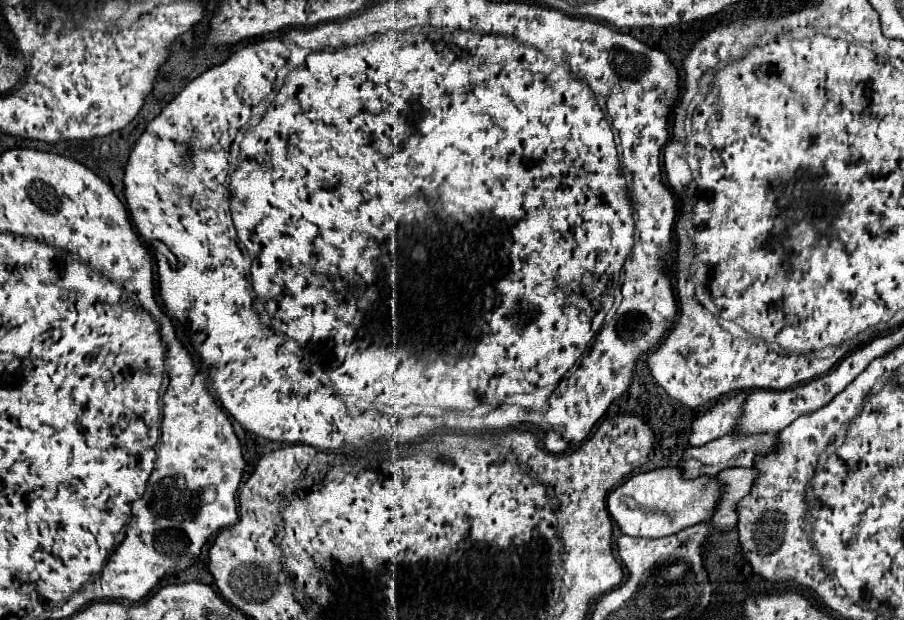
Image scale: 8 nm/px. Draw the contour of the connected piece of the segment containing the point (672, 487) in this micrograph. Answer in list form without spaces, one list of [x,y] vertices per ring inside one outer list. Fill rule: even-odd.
[[[664,467],[630,477],[624,485],[608,495],[608,511],[624,535],[632,537],[666,537],[684,527],[692,527],[708,519],[720,497],[720,483],[712,477],[698,477],[694,481],[680,479],[676,467]]]

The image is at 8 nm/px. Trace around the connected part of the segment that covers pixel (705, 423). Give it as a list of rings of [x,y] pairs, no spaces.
[[[744,391],[736,395],[728,395],[720,399],[716,405],[712,405],[704,415],[696,417],[692,421],[692,433],[690,433],[688,443],[696,447],[696,445],[706,445],[708,441],[716,437],[730,435],[736,427],[736,421],[742,415],[744,399],[746,399]]]

